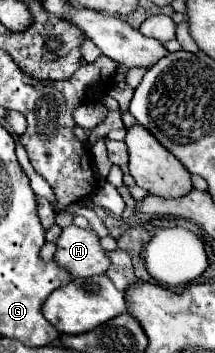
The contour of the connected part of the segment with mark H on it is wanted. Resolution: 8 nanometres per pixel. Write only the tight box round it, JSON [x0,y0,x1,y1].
[53,226,111,278]

